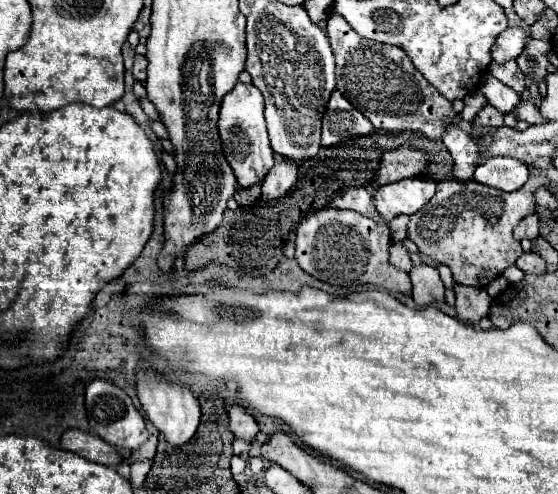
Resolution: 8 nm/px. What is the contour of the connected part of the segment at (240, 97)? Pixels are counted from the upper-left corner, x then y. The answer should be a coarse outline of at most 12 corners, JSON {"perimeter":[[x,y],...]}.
{"perimeter":[[238,82],[224,96],[226,160],[244,190],[274,166],[264,100]]}

